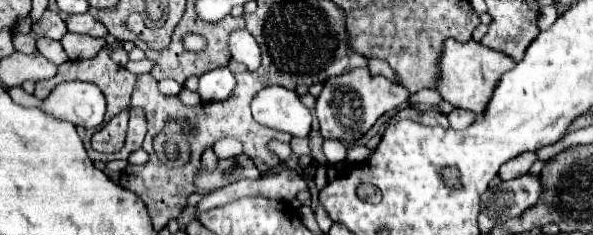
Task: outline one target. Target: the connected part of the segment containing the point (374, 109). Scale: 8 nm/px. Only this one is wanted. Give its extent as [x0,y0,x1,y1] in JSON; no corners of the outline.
[317,68,411,144]

